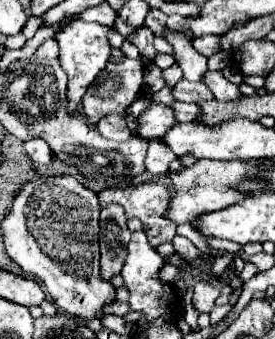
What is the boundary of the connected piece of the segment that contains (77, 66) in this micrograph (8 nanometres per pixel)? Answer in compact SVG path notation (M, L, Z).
M77 20L77 22L71 22L67 28L63 28L55 36L57 42L59 42L59 62L61 62L61 68L69 76L69 84L67 84L67 110L71 114L73 112L81 112L81 102L83 102L83 96L85 96L87 88L95 80L95 76L107 66L107 60L111 58L111 44L109 44L109 34L111 32L113 32L111 26L87 24L87 22Z

